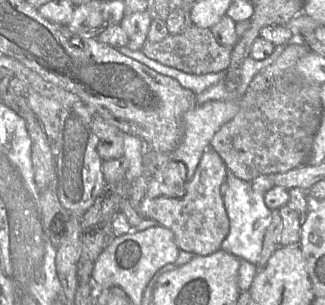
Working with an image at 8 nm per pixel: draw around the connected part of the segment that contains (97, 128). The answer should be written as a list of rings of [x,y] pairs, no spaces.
[[[94,114],[93,133],[98,139],[97,152],[102,159],[112,160],[124,155],[124,133],[107,123],[100,115]]]

